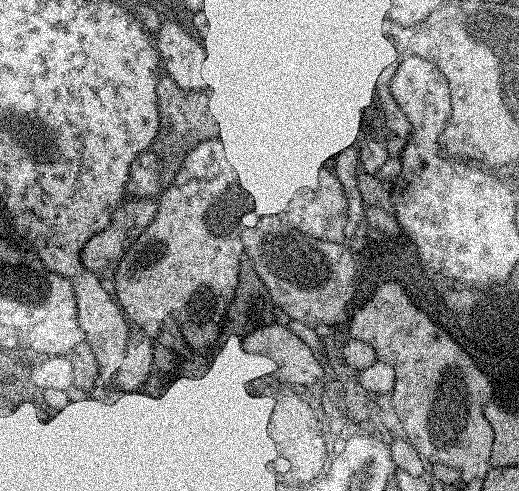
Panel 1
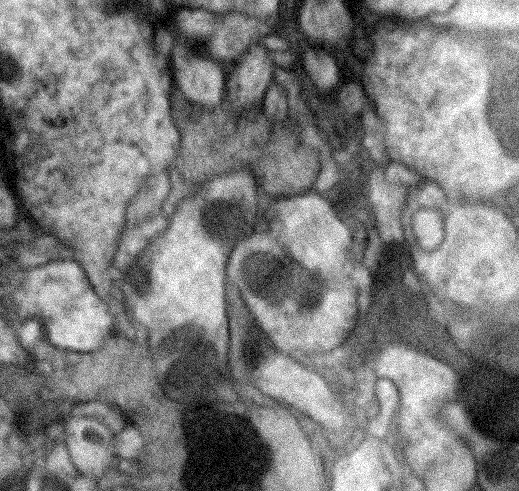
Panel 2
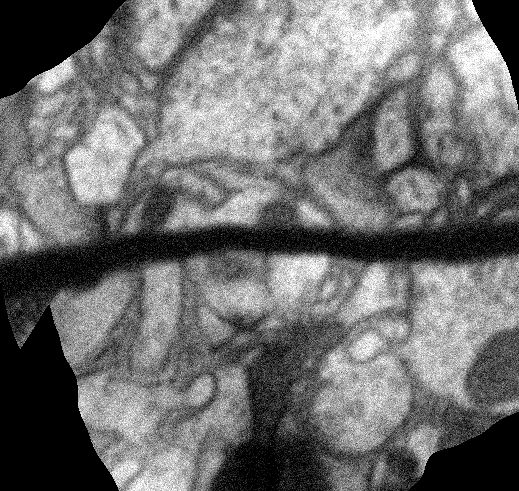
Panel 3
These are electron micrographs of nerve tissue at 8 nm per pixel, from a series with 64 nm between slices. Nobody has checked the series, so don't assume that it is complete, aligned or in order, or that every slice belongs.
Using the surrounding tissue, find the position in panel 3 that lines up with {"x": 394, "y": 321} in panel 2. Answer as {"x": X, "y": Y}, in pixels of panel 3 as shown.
{"x": 268, "y": 359}

